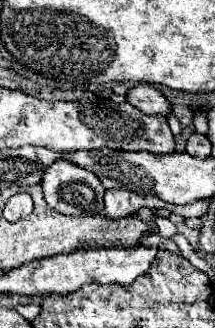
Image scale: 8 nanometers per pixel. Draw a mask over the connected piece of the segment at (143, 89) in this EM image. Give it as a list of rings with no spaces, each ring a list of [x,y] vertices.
[[[137,84],[127,92],[129,104],[139,108],[145,114],[169,114],[171,102],[153,86],[149,84]]]

